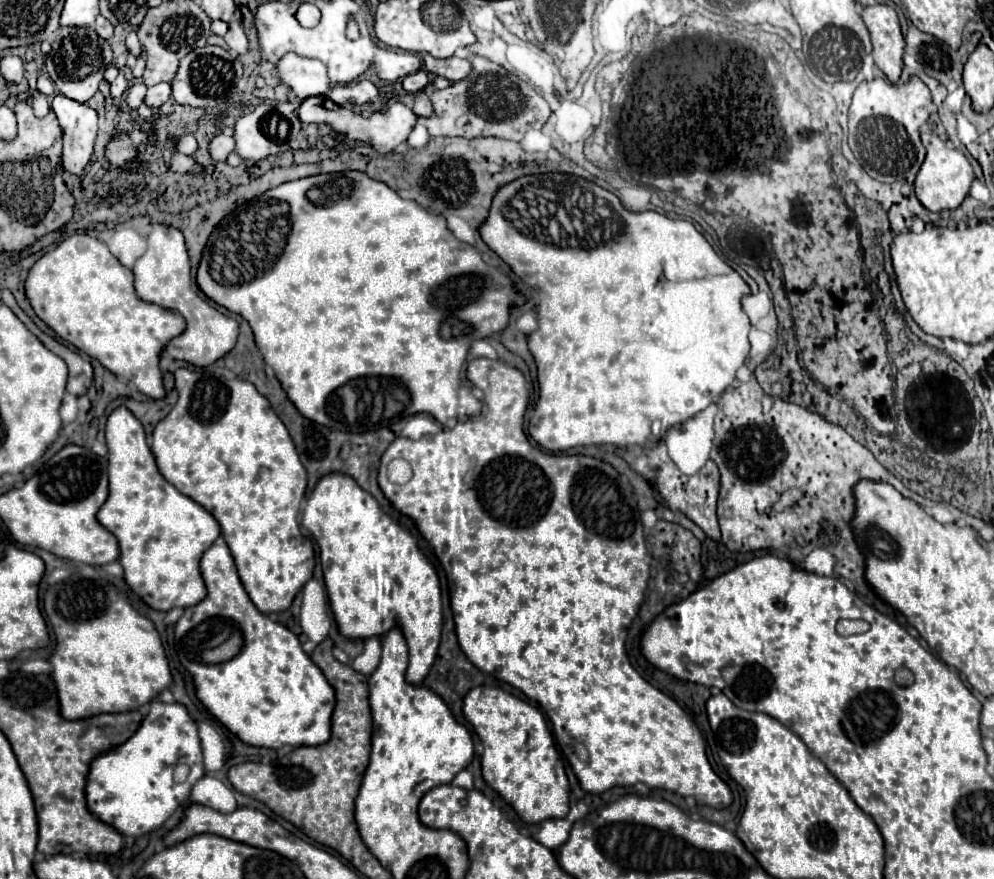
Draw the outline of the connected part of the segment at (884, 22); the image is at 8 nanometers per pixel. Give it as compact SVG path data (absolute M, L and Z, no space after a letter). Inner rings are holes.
M871 5L861 13L863 23L871 33L873 43L873 61L887 75L891 83L895 83L901 75L903 67L903 35L899 27L899 17L889 5Z

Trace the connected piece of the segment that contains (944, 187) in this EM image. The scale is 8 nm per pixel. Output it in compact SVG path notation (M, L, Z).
M925 131L921 133L921 141L927 149L925 161L917 173L915 179L915 193L917 199L923 203L925 209L929 211L943 211L943 209L957 209L961 205L961 201L967 197L969 187L975 179L973 167L969 163L969 159L955 147L951 147L947 141L941 141L935 133Z

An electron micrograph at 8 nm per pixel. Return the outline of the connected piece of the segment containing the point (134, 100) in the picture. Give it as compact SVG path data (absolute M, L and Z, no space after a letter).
M135 83L129 91L127 91L127 103L131 107L139 107L143 103L143 97L147 93L147 87L143 83Z

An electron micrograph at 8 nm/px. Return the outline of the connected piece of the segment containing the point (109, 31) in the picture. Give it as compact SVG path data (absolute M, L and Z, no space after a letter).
M103 15L97 17L97 23L95 23L95 33L99 33L99 37L103 37L105 41L109 41L113 37L113 25L109 19L105 19Z

